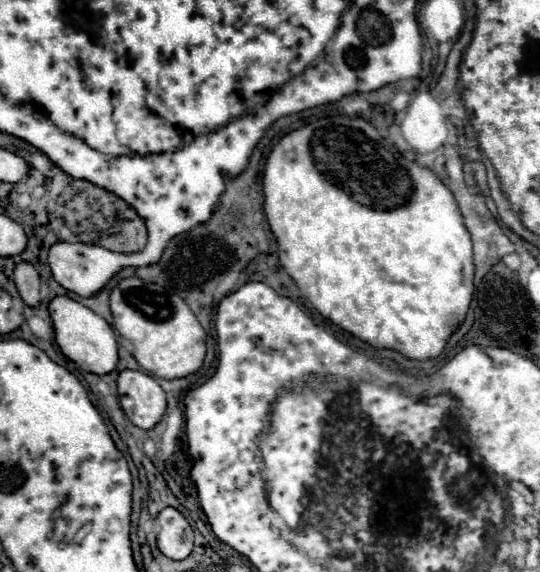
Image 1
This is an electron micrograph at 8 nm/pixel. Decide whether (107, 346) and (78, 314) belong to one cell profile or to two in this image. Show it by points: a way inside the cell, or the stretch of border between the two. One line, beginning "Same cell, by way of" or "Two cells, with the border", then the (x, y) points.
Same cell, by way of (92, 326)

